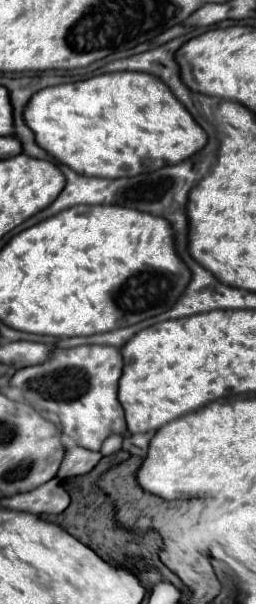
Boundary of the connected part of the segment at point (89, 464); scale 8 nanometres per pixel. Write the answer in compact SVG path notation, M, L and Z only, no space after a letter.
M67 447L57 477L67 479L67 477L89 473L95 467L95 463L97 463L97 453L83 447Z

